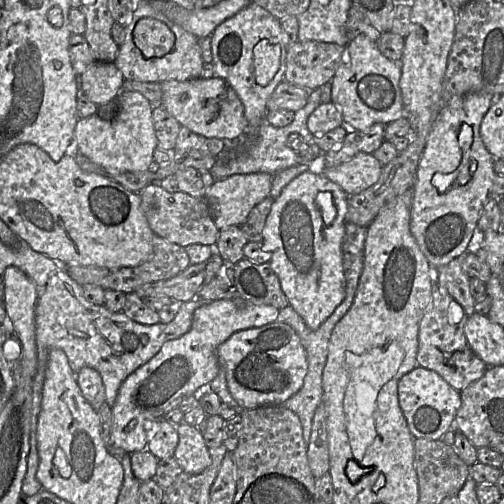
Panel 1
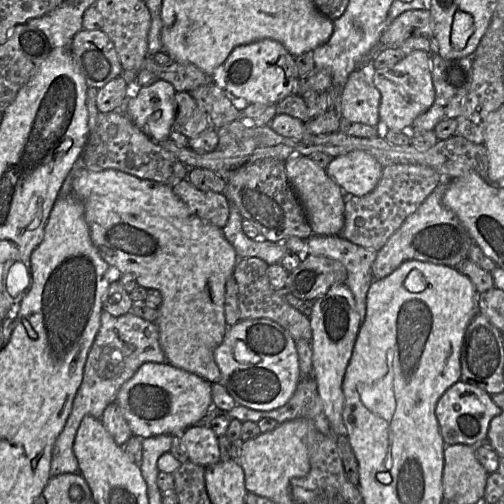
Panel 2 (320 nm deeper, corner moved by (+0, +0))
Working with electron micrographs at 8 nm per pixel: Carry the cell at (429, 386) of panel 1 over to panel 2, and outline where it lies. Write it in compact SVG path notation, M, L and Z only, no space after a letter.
M459 380L449 387L436 404L435 415L446 445L465 444L476 447L487 442L490 421L501 413L491 395L483 389Z

